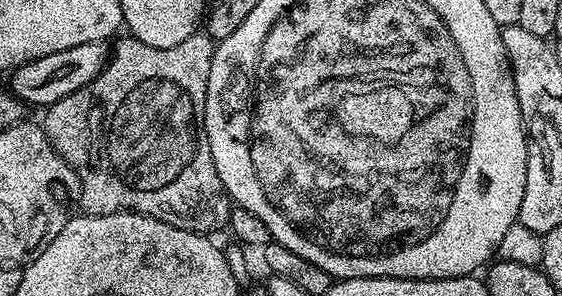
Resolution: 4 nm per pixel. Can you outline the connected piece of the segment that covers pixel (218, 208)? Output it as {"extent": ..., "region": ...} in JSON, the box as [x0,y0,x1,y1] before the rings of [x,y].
{"extent":[40,33,232,233],"region":[[[195,33],[188,41],[180,41],[180,45],[172,45],[172,49],[156,49],[152,45],[144,45],[133,37],[119,38],[118,44],[112,47],[112,54],[107,58],[106,68],[96,76],[84,89],[76,89],[76,93],[68,93],[51,107],[45,108],[43,119],[40,119],[42,132],[48,137],[52,149],[60,153],[60,157],[76,173],[78,185],[76,194],[82,202],[81,210],[87,215],[114,215],[118,211],[132,211],[136,215],[147,215],[162,223],[172,225],[176,229],[196,231],[199,233],[214,233],[227,226],[230,221],[232,200],[227,195],[220,181],[220,173],[216,173],[216,165],[212,161],[212,149],[208,145],[208,133],[204,125],[204,109],[208,93],[208,73],[212,69],[212,57],[216,46],[215,40],[205,33]]]}

